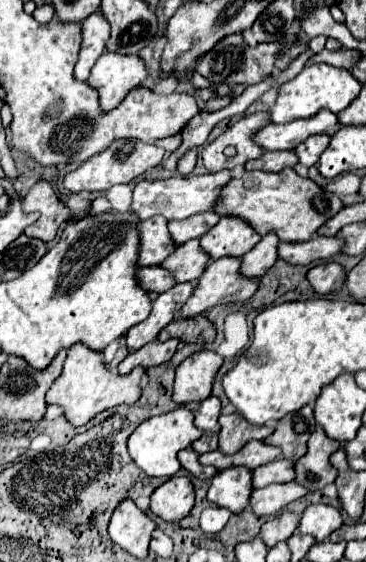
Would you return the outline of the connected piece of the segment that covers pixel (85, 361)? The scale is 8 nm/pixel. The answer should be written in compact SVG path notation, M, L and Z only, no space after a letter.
M75 343L67 351L63 373L47 391L47 403L61 405L65 409L65 417L69 419L69 423L79 427L79 425L85 425L93 415L97 415L105 409L111 409L121 403L135 403L141 397L141 377L143 375L145 375L143 367L135 367L127 375L113 373L109 369L109 365L105 365L103 353L91 351L83 343Z

